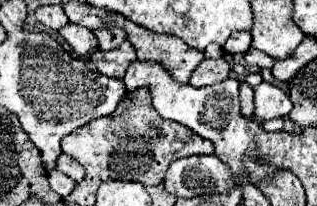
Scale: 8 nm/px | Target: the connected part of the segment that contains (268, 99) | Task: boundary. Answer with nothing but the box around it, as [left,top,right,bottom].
[255,83,291,121]

